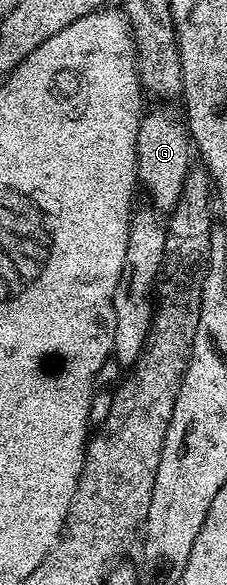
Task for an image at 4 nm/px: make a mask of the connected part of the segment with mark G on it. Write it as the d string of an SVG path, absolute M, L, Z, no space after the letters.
M161 105L161 108L151 112L149 110L142 116L137 145L137 176L138 182L147 189L153 203L152 206L161 213L170 212L178 203L182 195L183 185L191 170L191 137L184 118Z

